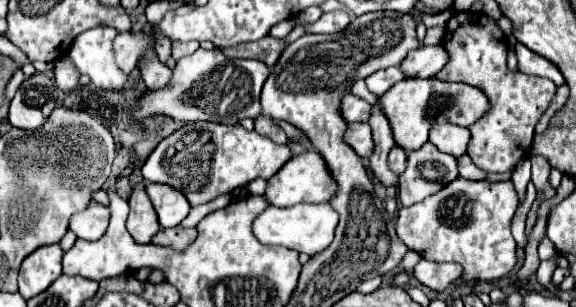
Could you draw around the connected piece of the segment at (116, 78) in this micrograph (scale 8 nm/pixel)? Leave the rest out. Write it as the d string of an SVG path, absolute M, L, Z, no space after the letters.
M95 27L71 43L69 59L75 69L79 75L87 75L99 89L121 89L127 79L113 61L111 43L115 35L117 31L111 27Z

